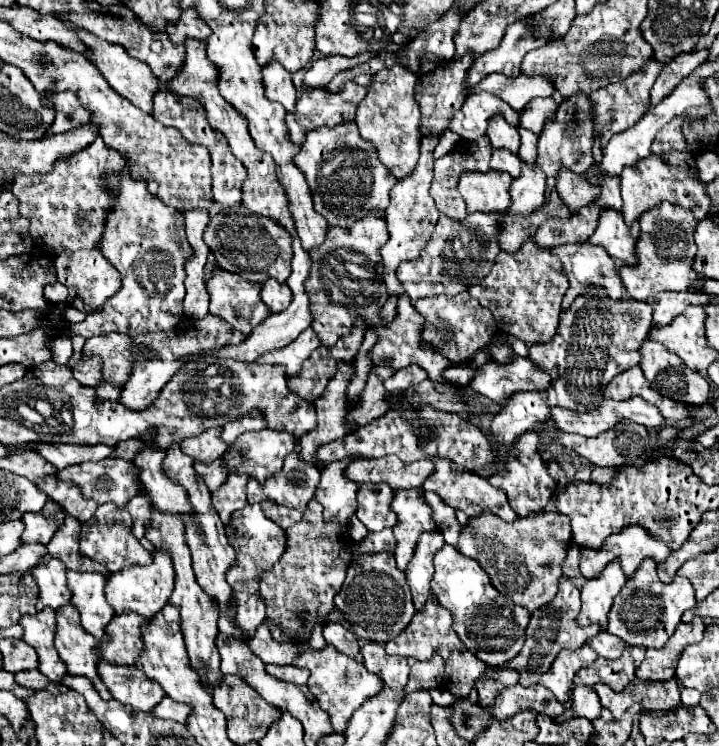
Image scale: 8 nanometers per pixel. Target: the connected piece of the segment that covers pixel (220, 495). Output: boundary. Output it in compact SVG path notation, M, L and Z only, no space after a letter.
M230 474L228 480L222 484L222 488L212 492L212 504L224 524L228 524L230 514L234 510L240 510L246 506L246 492L244 492L246 482L248 482L248 476Z

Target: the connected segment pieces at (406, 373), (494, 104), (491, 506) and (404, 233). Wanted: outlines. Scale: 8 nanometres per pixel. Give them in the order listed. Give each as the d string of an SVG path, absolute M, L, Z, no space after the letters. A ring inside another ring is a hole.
M406 366L402 370L396 370L386 382L384 382L384 388L388 392L400 392L400 390L406 390L410 386L416 386L418 382L426 380L426 370L422 370L420 366Z
M488 92L470 94L458 114L454 114L454 118L450 120L450 130L464 140L478 140L486 134L488 118L496 114L502 114L510 124L518 126L518 112L514 112L498 96Z
M431 457L430 460L434 462L434 474L424 482L424 490L436 492L448 506L454 506L456 510L462 510L468 516L476 516L482 510L490 510L506 522L512 522L516 518L516 512L510 508L506 494L502 490L490 486L490 482L486 478L482 478L480 474L454 474L454 466L446 458Z
M426 134L426 136L422 136L422 142L420 142L420 160L418 160L418 166L414 168L414 174L408 174L406 178L398 180L396 186L394 186L394 190L390 192L390 206L386 208L386 224L388 224L390 240L380 248L382 262L384 262L384 282L386 282L388 292L390 292L390 300L384 304L384 308L382 308L380 314L388 322L396 314L396 296L402 294L402 286L400 286L400 282L396 278L396 268L404 260L418 258L420 250L430 240L432 230L434 230L434 226L438 222L438 210L434 206L432 196L428 194L428 188L430 188L430 182L432 182L432 164L434 164L432 152L438 146L438 140L440 140L438 134Z

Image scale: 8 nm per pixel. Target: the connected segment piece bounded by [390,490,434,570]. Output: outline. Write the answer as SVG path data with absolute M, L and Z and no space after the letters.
M398 490L392 496L392 510L398 516L394 530L396 536L396 564L400 570L406 570L408 560L414 554L414 546L422 532L434 530L434 520L430 506L422 502L422 490Z

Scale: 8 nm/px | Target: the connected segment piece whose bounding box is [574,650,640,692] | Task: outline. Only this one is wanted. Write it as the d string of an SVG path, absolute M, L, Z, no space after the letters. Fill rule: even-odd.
M626 650L620 658L616 660L606 660L598 658L592 666L582 668L574 676L574 684L584 684L584 686L594 686L596 682L608 684L612 690L620 692L626 688L626 684L634 678L634 670L638 668L638 660L632 656L632 650Z

